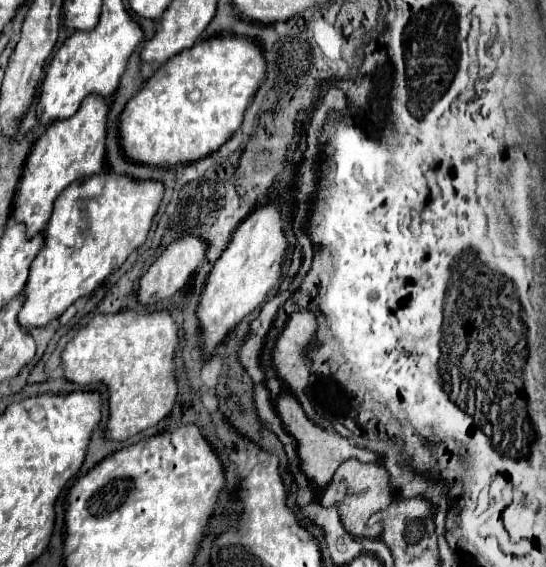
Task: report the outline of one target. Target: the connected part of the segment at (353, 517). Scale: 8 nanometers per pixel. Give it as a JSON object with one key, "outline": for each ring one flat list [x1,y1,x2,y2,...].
{"outline":[[347,459,341,463,341,467,335,471,333,481,321,495,321,505,341,507,341,519,345,529,355,537,379,537,379,531,383,531,383,523,367,525,369,517,377,513,379,509,385,509,393,501,393,487,389,471,383,463,359,463,357,459]]}

